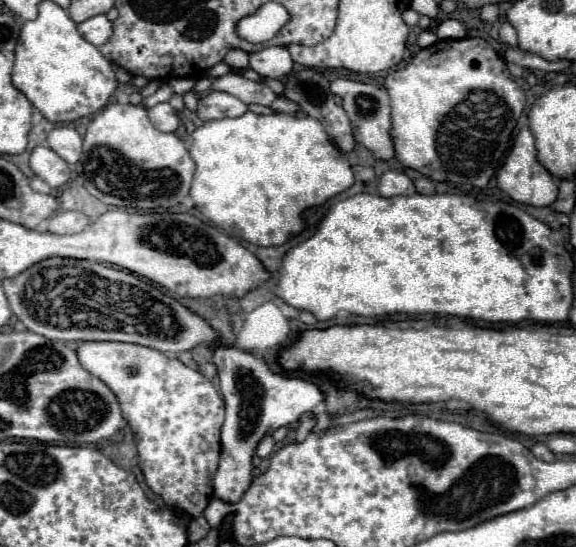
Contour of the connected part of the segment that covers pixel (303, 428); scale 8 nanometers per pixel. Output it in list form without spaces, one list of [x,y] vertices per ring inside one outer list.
[[[304,413],[304,417],[300,417],[300,421],[298,421],[298,429],[296,429],[296,439],[294,441],[298,441],[298,443],[304,441],[314,425],[316,425],[316,417],[312,413]]]

